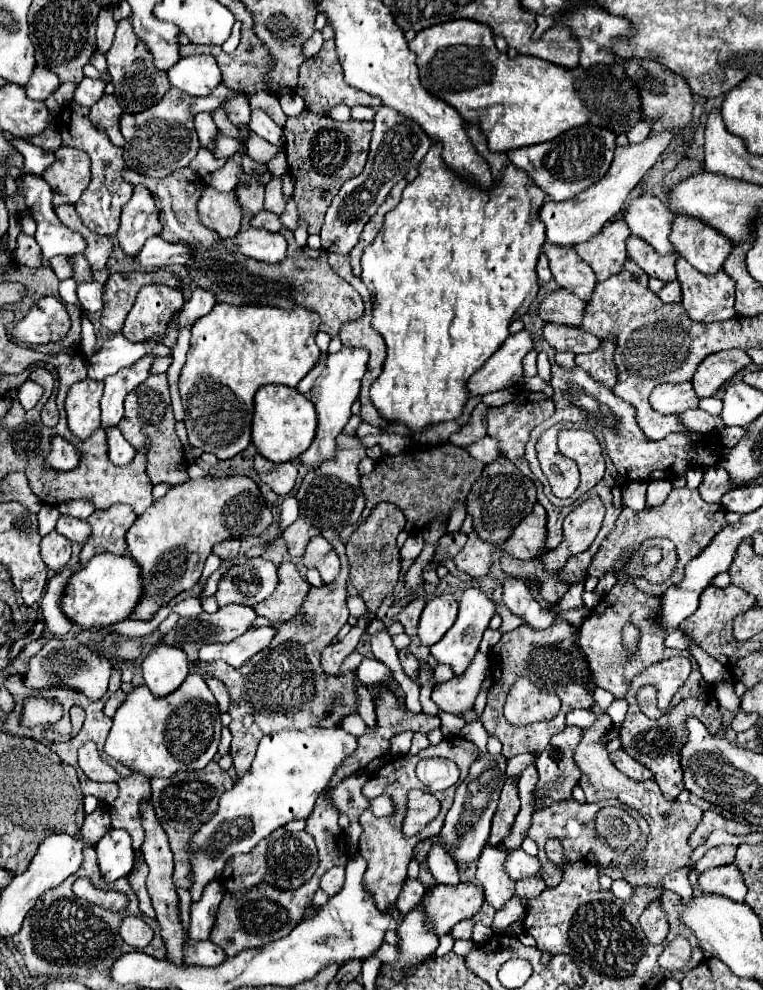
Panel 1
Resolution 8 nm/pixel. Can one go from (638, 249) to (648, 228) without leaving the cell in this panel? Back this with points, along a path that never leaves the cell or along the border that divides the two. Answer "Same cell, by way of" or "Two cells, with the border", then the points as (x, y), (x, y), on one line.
Two cells, with the border (632, 235), (645, 240), (645, 242), (647, 242), (647, 244), (650, 244), (661, 256), (670, 256), (677, 254)

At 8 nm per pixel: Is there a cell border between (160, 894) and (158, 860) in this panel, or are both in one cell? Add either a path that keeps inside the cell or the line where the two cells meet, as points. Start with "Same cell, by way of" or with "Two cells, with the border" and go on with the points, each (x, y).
Same cell, by way of (155, 877)

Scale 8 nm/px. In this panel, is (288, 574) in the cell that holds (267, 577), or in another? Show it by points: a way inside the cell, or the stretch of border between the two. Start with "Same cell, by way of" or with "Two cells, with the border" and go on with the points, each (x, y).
Two cells, with the border (253, 607), (269, 598), (275, 591), (275, 588), (277, 588), (279, 583), (278, 566)

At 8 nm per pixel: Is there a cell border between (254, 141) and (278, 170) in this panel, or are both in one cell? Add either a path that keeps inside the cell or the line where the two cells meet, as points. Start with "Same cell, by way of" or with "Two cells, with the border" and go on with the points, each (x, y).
Two cells, with the border (266, 164), (269, 163), (270, 160), (273, 160), (273, 158), (275, 158), (275, 156), (277, 156), (277, 154), (279, 154), (281, 151), (285, 150)

